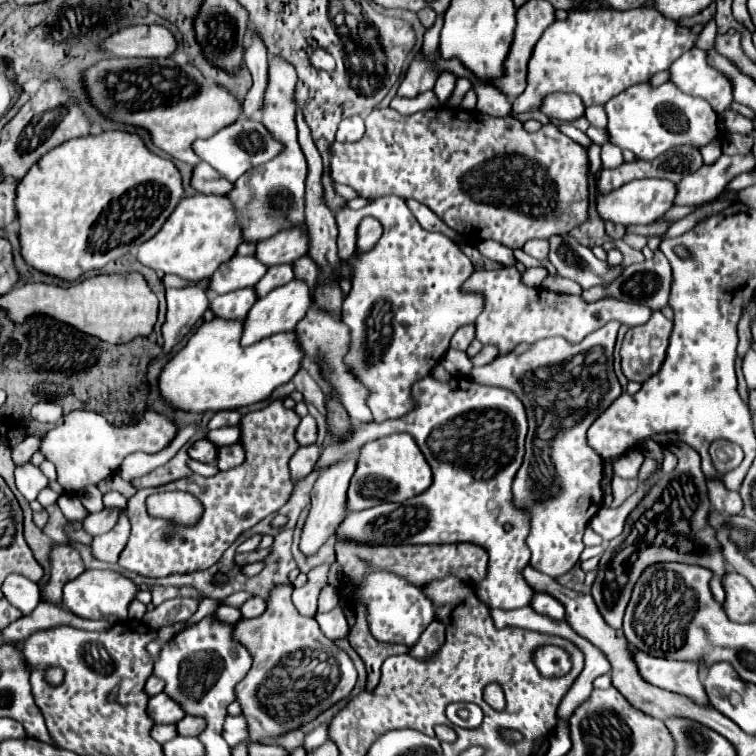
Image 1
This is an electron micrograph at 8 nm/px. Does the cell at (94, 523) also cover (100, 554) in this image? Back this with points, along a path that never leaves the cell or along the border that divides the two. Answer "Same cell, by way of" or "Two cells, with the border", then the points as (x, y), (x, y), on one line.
Two cells, with the border (92, 538), (102, 536), (103, 534), (110, 532), (115, 527), (115, 524), (117, 524), (118, 517), (122, 514), (122, 511)

